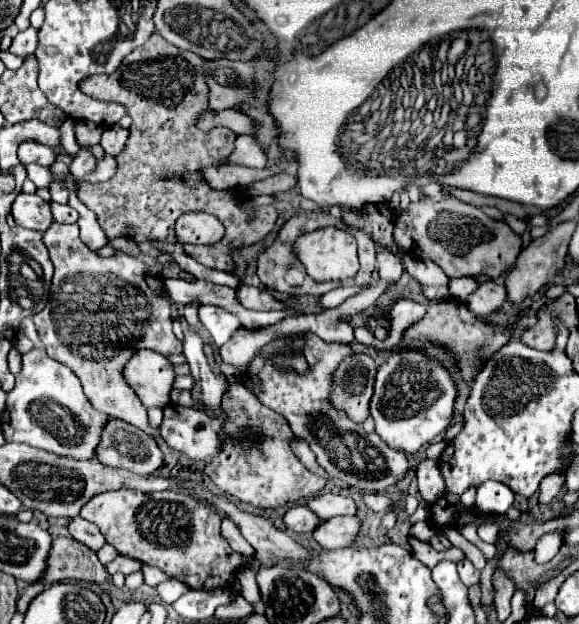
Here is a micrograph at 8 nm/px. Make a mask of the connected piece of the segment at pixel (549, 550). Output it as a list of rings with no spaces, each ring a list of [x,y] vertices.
[[[552,532],[552,534],[544,534],[540,540],[538,540],[538,546],[534,548],[534,560],[538,564],[546,564],[550,562],[558,550],[562,546],[562,534],[558,532]]]

